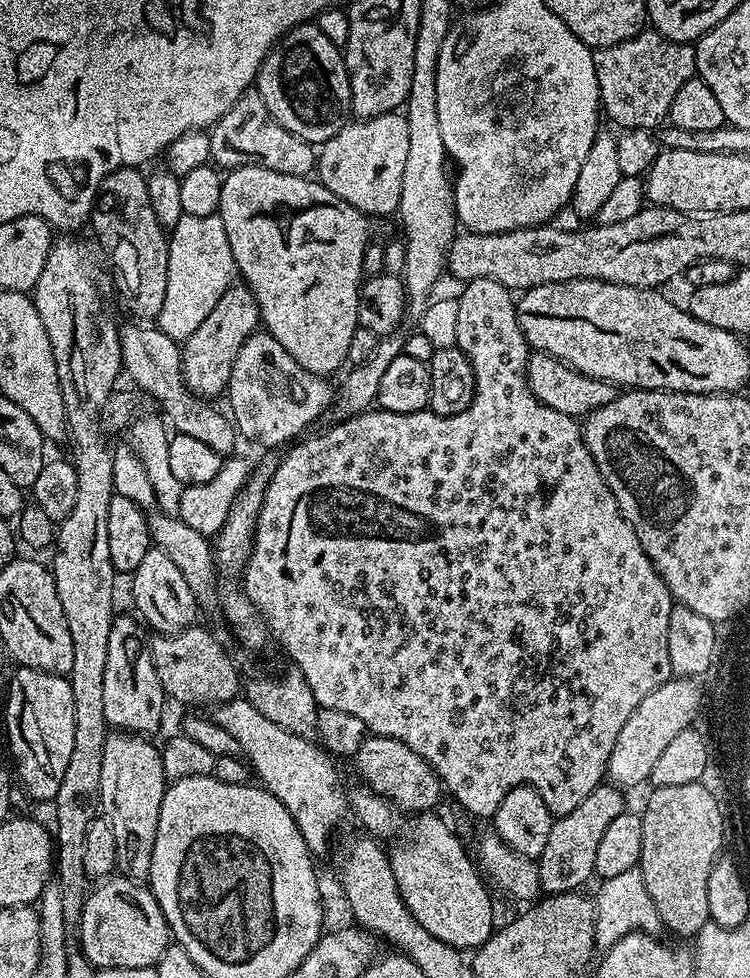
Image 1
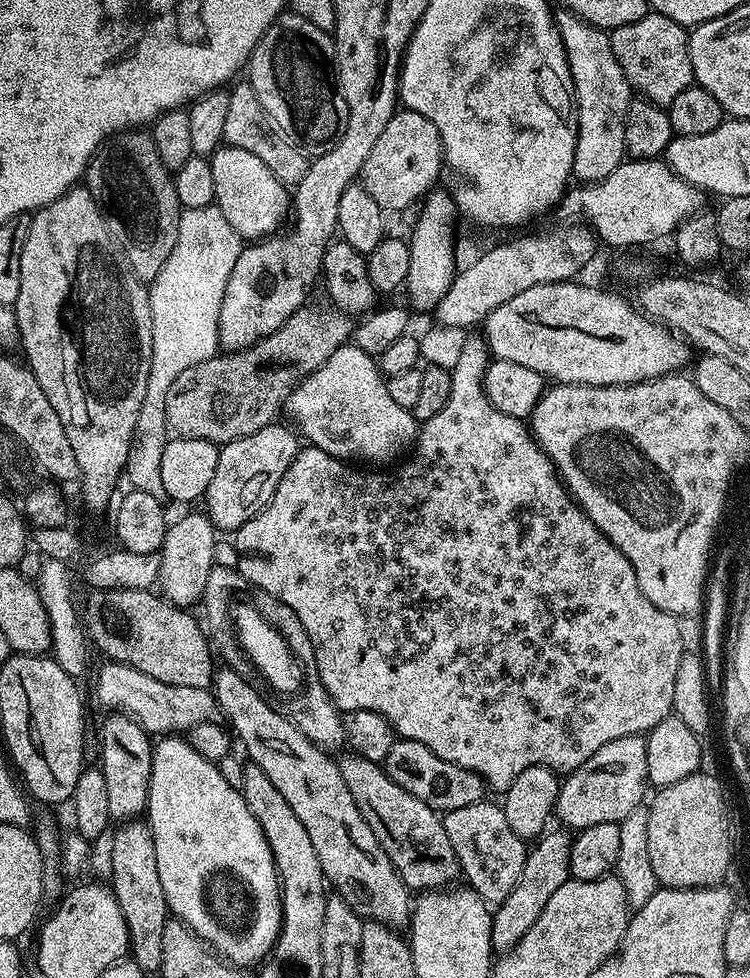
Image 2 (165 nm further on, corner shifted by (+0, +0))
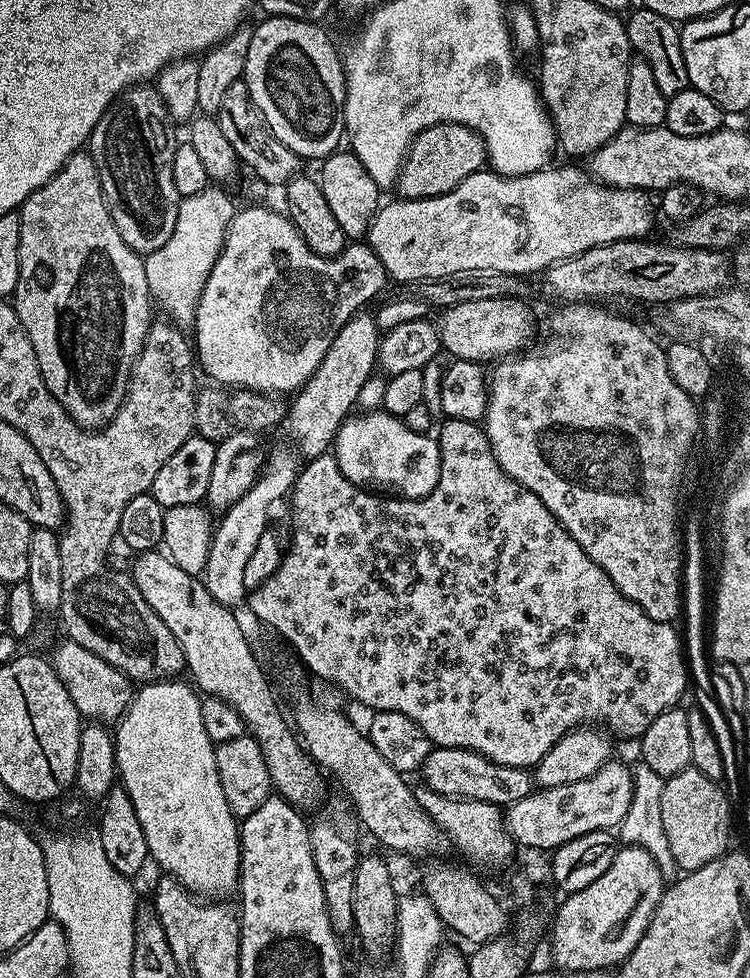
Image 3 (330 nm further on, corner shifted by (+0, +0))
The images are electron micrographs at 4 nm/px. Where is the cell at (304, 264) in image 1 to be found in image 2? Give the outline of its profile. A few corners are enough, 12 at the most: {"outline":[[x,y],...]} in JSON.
{"outline":[[250,150],[210,159],[214,203],[245,241],[289,219],[289,189]]}

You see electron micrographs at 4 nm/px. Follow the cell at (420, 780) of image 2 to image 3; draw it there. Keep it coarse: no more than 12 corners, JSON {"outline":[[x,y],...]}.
{"outline":[[433,747],[423,787],[507,806],[534,791],[529,769]]}

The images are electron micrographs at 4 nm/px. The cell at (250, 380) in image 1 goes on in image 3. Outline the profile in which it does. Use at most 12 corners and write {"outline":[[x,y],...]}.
{"outline":[[383,410],[349,415],[334,455],[354,486],[422,500],[440,442]]}

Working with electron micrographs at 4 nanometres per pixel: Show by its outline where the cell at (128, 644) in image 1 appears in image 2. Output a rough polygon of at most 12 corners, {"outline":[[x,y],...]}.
{"outline":[[129,716],[100,728],[113,821],[148,807],[153,741]]}

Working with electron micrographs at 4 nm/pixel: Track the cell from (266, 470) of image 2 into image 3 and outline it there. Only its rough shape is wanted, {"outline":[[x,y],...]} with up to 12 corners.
{"outline":[[354,313],[287,405],[301,457],[322,456],[377,371],[381,330]]}

